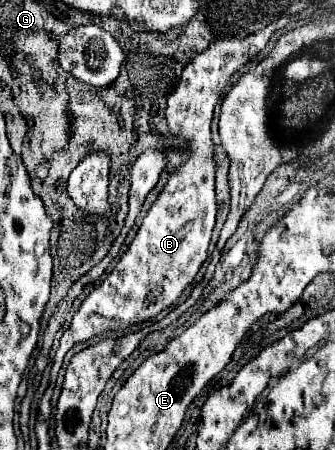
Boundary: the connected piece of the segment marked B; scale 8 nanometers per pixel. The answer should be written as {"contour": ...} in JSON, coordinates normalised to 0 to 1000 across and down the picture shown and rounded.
{"contour":[[[809,56],[803,60],[803,78],[797,82],[743,82],[725,91],[672,91],[660,100],[624,100],[600,122],[588,122],[540,162],[540,176],[528,184],[528,193],[516,198],[516,207],[499,220],[499,242],[493,242],[493,264],[499,264],[499,282],[504,296],[516,296],[522,304],[546,309],[558,318],[564,331],[564,353],[552,362],[540,362],[510,389],[504,402],[493,411],[493,420],[475,429],[469,447],[451,456],[451,464],[439,469],[439,478],[427,482],[409,522],[397,527],[391,544],[379,549],[373,567],[355,576],[355,584],[337,593],[337,602],[301,624],[296,638],[284,638],[260,664],[236,678],[230,696],[218,700],[218,713],[206,722],[206,731],[188,740],[176,776],[164,784],[164,802],[152,816],[152,847],[146,856],[164,856],[164,838],[176,829],[176,816],[188,807],[194,784],[242,758],[272,753],[278,744],[301,744],[313,736],[361,736],[379,731],[403,718],[421,718],[433,709],[451,709],[463,700],[475,700],[487,687],[510,682],[546,651],[546,642],[582,620],[594,593],[606,589],[606,580],[618,576],[618,549],[624,549],[624,531],[642,504],[642,473],[648,473],[648,447],[642,447],[642,327],[630,313],[630,264],[636,264],[636,242],[660,216],[660,207],[672,202],[672,189],[684,184],[690,167],[701,158],[713,158],[725,144],[743,140],[749,127],[749,96],[755,96],[755,127],[797,100],[803,82],[839,64],[845,56]]]}

